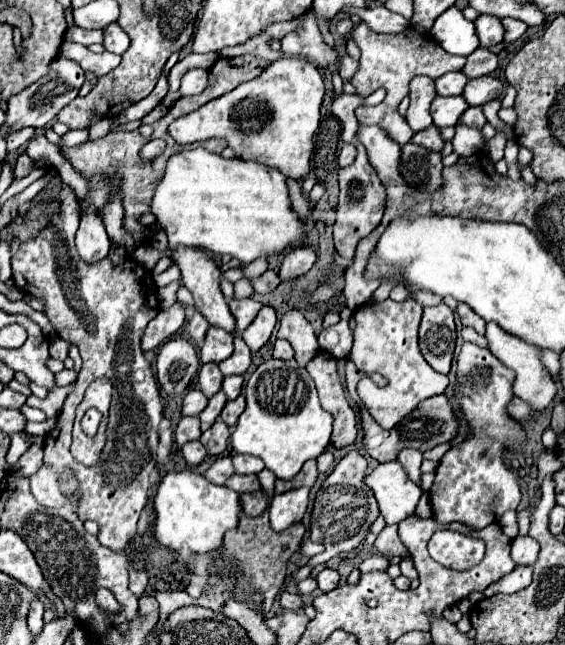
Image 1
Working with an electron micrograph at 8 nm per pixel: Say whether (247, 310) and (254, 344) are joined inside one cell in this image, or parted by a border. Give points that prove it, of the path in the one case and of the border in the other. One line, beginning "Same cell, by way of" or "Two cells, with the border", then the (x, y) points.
Two cells, with the border (241, 335), (250, 326), (250, 323), (254, 321), (256, 315), (258, 315), (260, 309), (262, 309), (263, 306)

